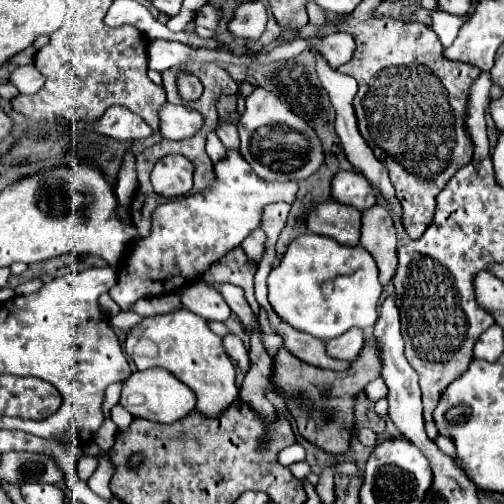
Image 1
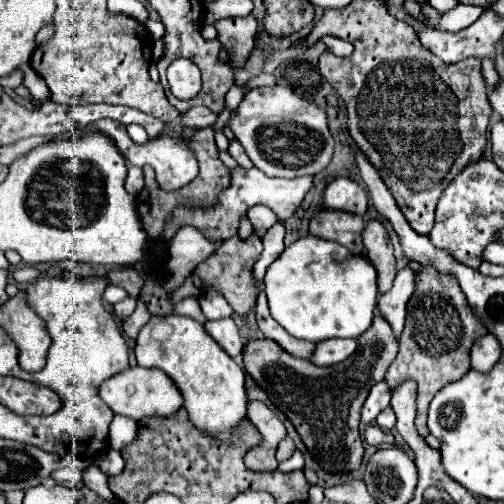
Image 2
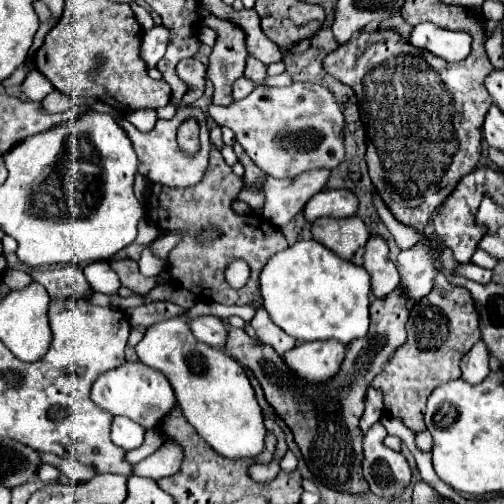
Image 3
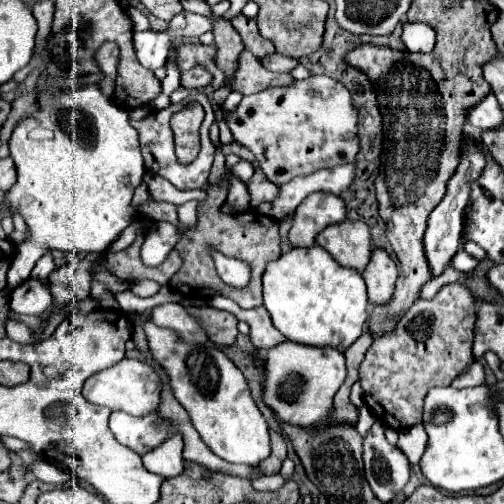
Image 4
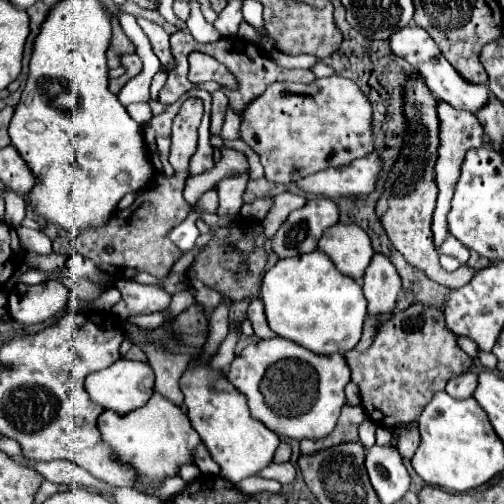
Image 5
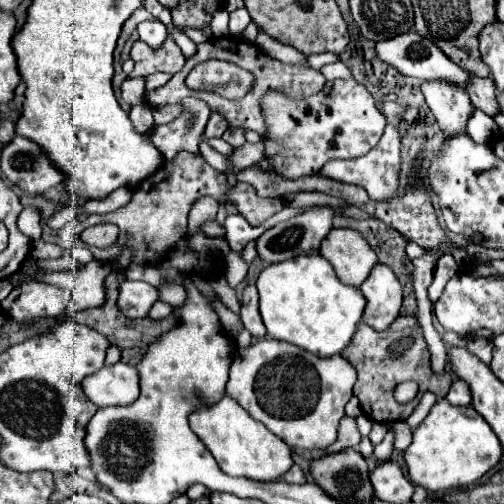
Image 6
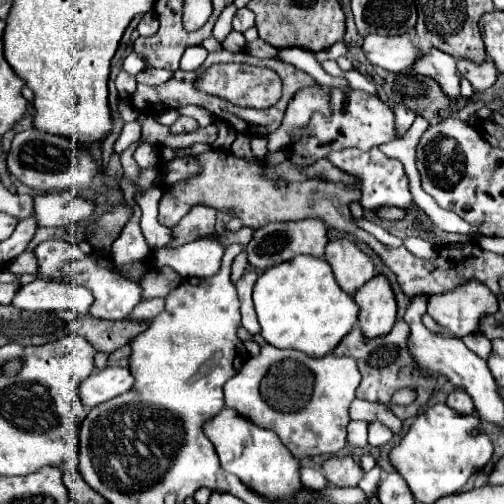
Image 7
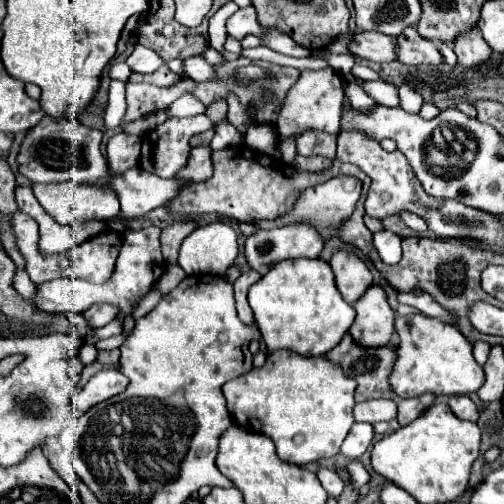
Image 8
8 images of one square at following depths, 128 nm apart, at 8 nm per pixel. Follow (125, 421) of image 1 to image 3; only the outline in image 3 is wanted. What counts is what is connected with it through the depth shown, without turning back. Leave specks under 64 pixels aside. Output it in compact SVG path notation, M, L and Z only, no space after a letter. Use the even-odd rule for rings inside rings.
M114 416L112 420L112 442L124 450L134 450L144 442L144 428L128 418Z

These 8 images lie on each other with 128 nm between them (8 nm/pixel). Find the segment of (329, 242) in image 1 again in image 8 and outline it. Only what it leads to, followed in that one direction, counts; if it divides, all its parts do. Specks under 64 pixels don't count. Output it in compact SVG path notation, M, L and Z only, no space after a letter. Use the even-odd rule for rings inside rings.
M320 258L284 260L252 284L248 302L268 352L290 350L300 356L324 356L336 346L354 322L354 308L346 304L334 284L328 262Z

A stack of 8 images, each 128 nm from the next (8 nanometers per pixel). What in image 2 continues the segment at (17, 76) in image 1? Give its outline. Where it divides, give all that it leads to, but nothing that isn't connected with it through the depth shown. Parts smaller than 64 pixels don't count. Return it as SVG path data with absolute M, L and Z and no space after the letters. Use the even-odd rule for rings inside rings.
M30 64L20 66L20 70L24 72L24 86L30 90L32 98L34 98L36 102L44 102L44 100L48 100L48 94L50 94L48 86L46 86L44 80L30 68Z

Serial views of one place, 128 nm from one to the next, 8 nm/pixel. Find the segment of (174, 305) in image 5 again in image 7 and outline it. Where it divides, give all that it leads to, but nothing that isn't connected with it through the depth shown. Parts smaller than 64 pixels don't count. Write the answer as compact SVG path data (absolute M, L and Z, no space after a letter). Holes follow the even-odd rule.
M152 298L152 300L142 300L130 314L132 322L138 320L152 320L154 316L158 316L164 310L164 298Z

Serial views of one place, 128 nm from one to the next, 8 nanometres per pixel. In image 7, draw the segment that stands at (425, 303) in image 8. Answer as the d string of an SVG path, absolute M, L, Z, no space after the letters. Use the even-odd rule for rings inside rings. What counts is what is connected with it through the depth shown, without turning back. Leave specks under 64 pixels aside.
M478 280L446 294L428 296L428 314L452 336L464 338L476 332L484 314L496 312L496 296Z

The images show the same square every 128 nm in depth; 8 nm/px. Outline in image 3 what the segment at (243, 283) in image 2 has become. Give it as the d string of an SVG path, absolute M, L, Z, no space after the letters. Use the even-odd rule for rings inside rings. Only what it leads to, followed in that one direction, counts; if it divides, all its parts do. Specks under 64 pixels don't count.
M212 146L210 152L210 164L208 164L208 172L204 176L204 180L192 188L184 188L184 190L172 190L172 188L164 188L160 184L154 184L150 188L148 194L148 218L166 232L174 232L174 230L182 230L184 238L180 244L176 244L176 248L168 254L168 272L170 278L190 290L192 294L196 294L200 300L206 302L220 302L220 304L236 304L236 306L246 306L252 304L254 308L262 306L262 296L260 296L260 272L264 268L264 264L268 262L270 256L274 256L276 252L282 252L288 248L288 242L282 234L280 228L276 228L274 224L270 224L264 216L256 215L255 220L252 215L238 216L230 210L230 204L234 200L234 196L240 192L242 188L242 178L238 178L232 168L224 162L222 154ZM206 230L218 230L220 236L210 240L210 242L202 242L200 234ZM242 258L250 264L252 268L252 276L246 284L246 288L242 290L232 290L226 280L224 280L224 268L228 266L228 262Z

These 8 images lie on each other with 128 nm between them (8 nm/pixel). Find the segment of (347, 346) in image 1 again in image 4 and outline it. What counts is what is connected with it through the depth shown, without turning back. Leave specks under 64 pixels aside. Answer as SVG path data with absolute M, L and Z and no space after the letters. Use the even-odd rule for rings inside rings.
M284 340L282 344L260 352L260 360L264 362L260 396L278 422L310 428L330 414L334 396L346 380L344 356L338 350L314 348Z

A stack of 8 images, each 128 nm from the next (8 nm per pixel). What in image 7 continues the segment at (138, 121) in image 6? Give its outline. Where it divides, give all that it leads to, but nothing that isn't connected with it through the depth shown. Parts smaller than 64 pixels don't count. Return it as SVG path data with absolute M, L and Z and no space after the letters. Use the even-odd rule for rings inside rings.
M134 120L134 122L128 122L124 124L122 128L122 134L118 136L118 140L114 142L114 152L116 154L122 154L124 150L128 150L132 144L136 144L140 140L140 124Z

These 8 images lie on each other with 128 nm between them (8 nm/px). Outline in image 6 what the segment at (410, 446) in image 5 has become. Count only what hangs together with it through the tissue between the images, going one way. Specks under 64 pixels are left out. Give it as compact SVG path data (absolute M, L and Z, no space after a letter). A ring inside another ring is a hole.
M392 422L388 426L394 432L394 446L404 452L408 448L408 444L412 442L412 430L410 430L410 426L406 422Z

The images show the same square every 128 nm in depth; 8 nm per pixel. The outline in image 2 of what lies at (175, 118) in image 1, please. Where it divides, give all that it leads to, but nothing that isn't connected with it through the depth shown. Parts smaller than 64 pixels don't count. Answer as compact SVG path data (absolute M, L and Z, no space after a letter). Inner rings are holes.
M196 106L196 108L190 108L184 116L182 116L182 124L184 126L198 126L198 128L206 128L206 126L212 126L214 122L218 120L218 114L214 114L212 110L208 108L202 108L202 106Z

